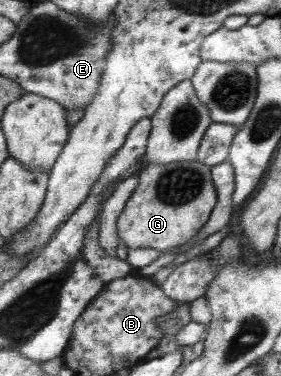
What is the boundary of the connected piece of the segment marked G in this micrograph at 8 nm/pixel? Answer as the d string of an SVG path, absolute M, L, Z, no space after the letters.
M197 160L143 163L137 174L139 186L135 188L118 223L122 243L129 248L153 248L165 254L193 240L209 221L217 203L217 192L211 182L211 167Z

